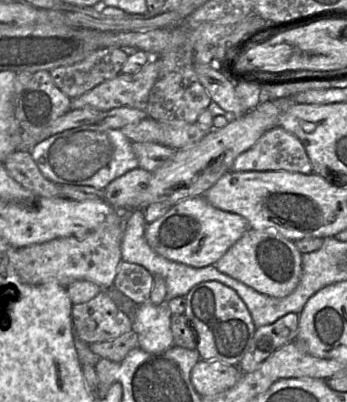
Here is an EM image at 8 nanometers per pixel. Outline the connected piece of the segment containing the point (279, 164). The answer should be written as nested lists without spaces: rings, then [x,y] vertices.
[[[281,127],[266,131],[258,141],[238,155],[230,171],[279,171],[311,174],[312,165],[297,137]]]

